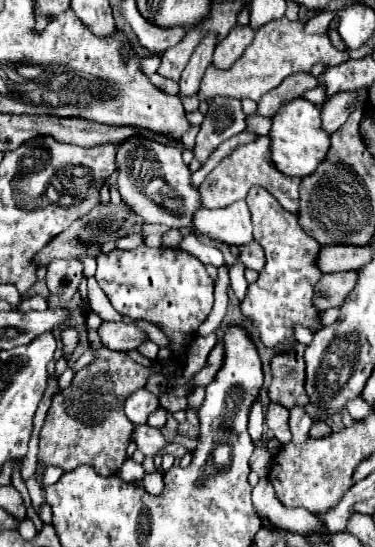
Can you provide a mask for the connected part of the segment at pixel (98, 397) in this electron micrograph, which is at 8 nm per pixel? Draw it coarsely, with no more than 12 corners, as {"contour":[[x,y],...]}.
{"contour":[[105,350],[53,396],[37,458],[111,476],[135,428],[125,398],[157,366]]}

